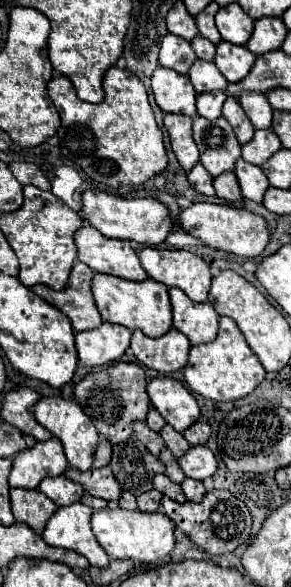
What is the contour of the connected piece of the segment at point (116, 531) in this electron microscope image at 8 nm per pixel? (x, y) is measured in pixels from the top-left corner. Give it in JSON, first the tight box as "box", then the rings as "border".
{"box":[91,508,175,564],"border":[[[103,508],[95,510],[91,516],[91,526],[97,542],[111,558],[129,558],[145,564],[161,562],[175,548],[173,522],[165,514],[145,514],[139,510],[123,510],[123,508]]]}

